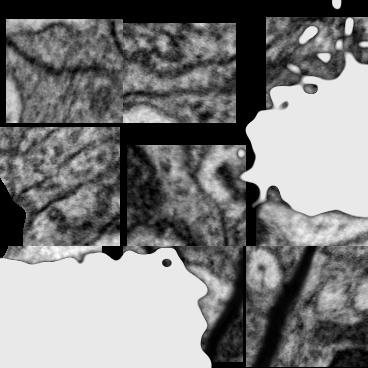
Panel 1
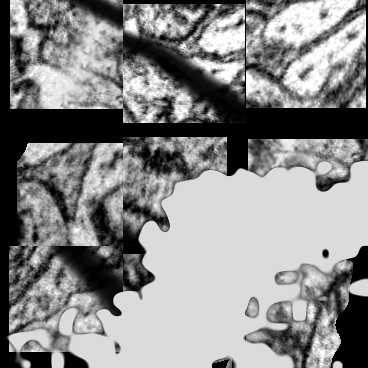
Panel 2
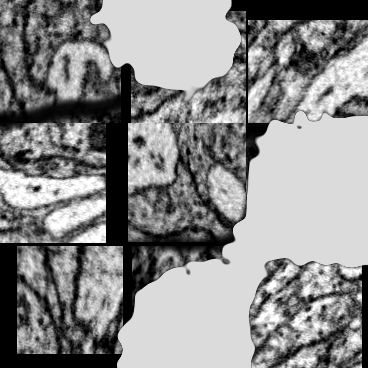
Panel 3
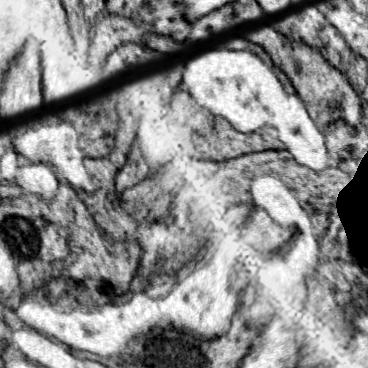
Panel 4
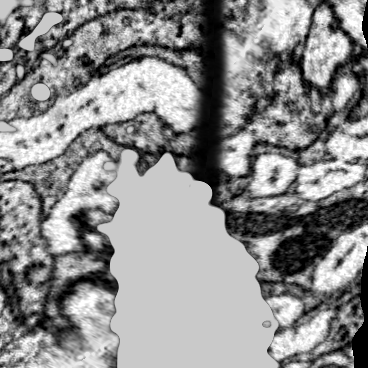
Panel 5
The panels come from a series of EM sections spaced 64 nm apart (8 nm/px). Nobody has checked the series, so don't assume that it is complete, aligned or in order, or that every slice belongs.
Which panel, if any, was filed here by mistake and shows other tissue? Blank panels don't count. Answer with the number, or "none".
none

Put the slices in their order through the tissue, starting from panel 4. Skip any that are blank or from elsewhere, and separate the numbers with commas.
4, 3, 1, 5, 2

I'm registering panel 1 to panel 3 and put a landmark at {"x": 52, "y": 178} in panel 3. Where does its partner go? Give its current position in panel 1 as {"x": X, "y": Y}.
{"x": 332, "y": 217}

